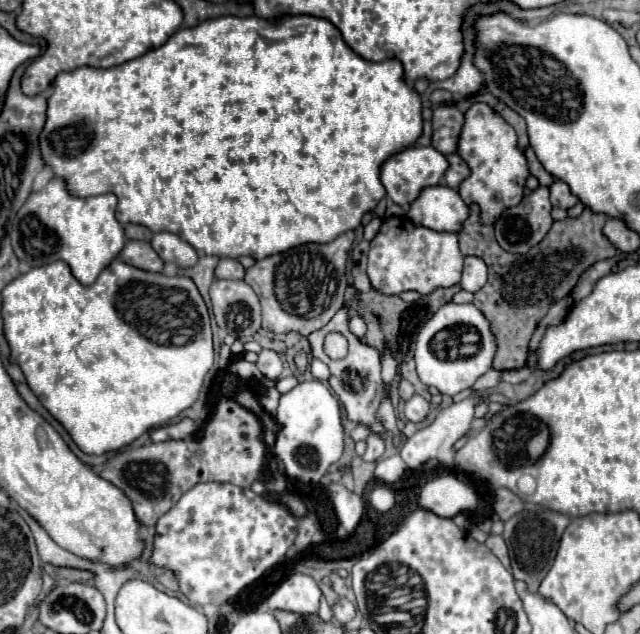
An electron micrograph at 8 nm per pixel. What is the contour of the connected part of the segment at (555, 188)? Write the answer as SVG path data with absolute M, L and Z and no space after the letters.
M556 180L550 186L550 202L552 202L552 206L560 206L560 208L568 210L568 208L572 208L578 202L578 198L570 192L570 188L568 188L566 182Z

